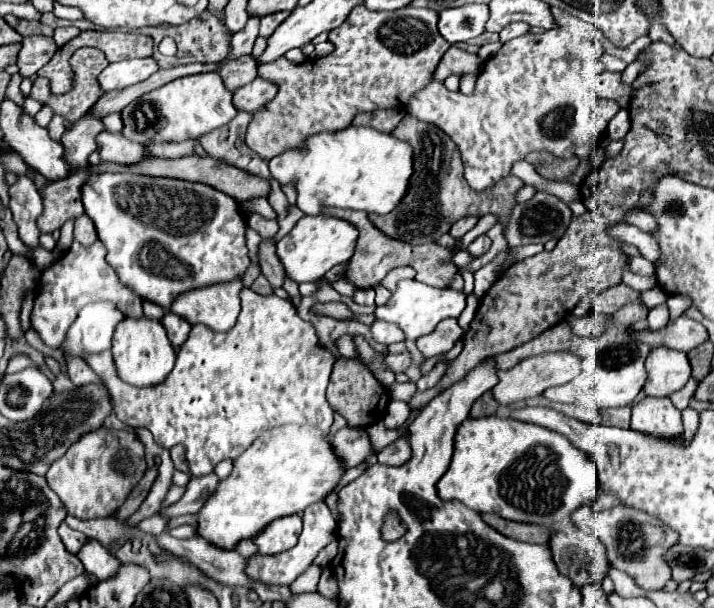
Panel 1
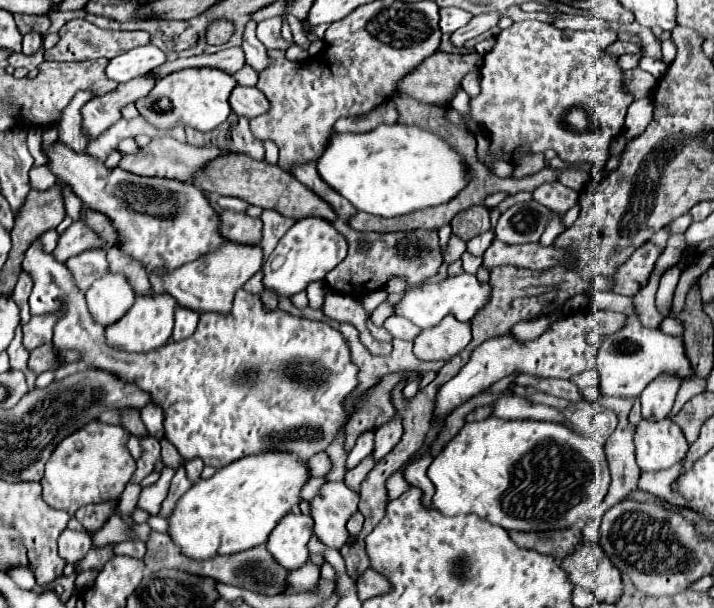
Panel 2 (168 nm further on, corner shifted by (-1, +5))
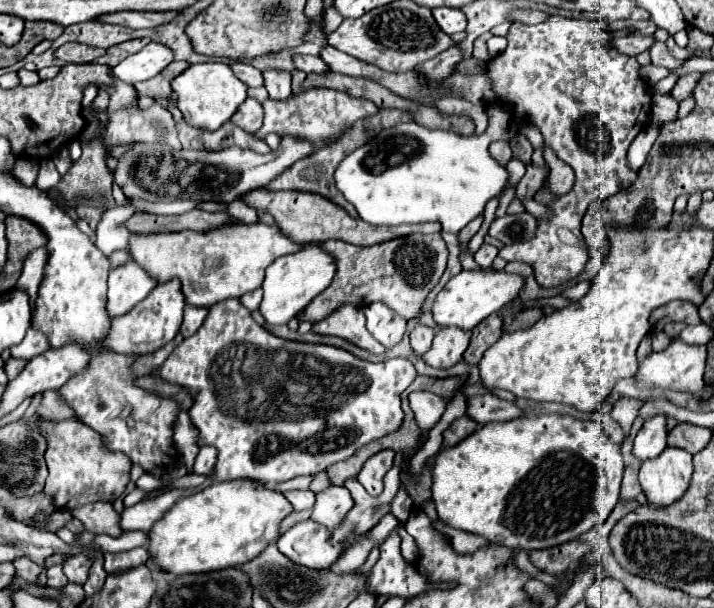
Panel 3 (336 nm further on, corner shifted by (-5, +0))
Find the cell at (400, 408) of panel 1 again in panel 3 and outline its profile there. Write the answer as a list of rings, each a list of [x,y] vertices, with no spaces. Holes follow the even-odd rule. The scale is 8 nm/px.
[[[378,451],[376,455],[372,455],[362,471],[358,473],[358,481],[362,483],[362,487],[370,493],[370,495],[380,495],[382,493],[382,477],[386,475],[386,471],[392,467],[392,459],[394,459],[394,451]]]

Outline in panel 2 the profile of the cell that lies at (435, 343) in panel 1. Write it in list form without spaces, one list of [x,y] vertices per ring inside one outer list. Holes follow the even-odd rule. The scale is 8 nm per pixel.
[[[454,316],[442,318],[434,328],[426,328],[414,340],[414,354],[420,360],[450,360],[472,340],[470,324],[458,322]]]

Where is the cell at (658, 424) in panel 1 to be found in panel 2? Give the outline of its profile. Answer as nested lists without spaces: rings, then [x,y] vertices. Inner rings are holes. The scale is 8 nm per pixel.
[[[670,418],[660,422],[640,422],[636,428],[636,462],[642,472],[658,472],[682,462],[688,442],[682,430]]]

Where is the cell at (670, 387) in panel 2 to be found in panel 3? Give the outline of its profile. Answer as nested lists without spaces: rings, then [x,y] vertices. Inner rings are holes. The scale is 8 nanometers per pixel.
[[[662,413],[652,415],[640,427],[640,431],[638,431],[636,439],[634,439],[634,451],[632,453],[640,461],[646,461],[646,459],[652,459],[652,457],[660,455],[664,451],[664,447],[668,445],[666,435],[668,435],[668,431],[666,431],[666,415],[662,415]]]

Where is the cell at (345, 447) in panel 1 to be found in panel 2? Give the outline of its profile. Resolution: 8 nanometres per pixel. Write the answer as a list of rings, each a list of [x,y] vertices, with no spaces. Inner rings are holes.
[[[324,452],[312,456],[308,462],[306,462],[308,470],[310,470],[310,476],[324,476],[328,470],[330,470],[330,460]]]

